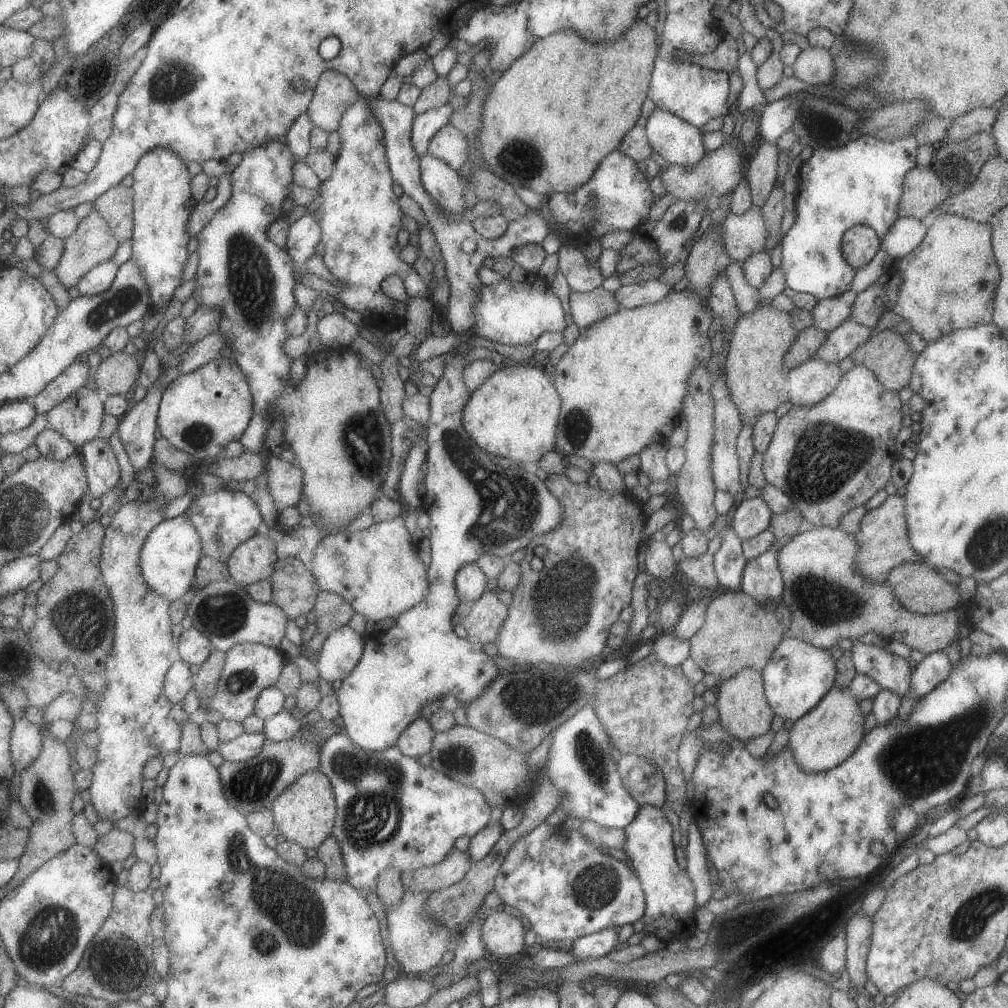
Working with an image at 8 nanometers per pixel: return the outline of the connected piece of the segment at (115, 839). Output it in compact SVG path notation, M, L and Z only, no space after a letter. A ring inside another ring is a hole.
M115 829L101 838L95 850L108 865L117 866L137 852L137 837L132 832Z

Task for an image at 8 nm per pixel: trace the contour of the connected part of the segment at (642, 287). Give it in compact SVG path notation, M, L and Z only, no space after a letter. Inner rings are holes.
M660 279L641 284L622 285L615 293L616 299L623 309L634 309L663 300L673 290Z

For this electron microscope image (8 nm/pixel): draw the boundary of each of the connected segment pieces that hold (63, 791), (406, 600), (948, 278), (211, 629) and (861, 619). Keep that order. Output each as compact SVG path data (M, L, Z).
M47 730L42 756L38 758L37 762L26 768L21 775L23 782L20 801L27 813L34 819L34 826L31 828L33 838L28 852L21 859L21 866L16 878L11 880L4 890L6 893L18 888L20 884L24 884L26 879L30 878L36 870L45 866L50 860L61 853L70 851L79 844L73 830L73 821L77 815L72 808L76 794L80 793L75 780L76 771L76 761L72 758L72 752L70 752L66 740L59 740Z
M406 518L377 523L364 531L346 531L329 535L316 550L315 576L321 591L329 591L344 596L358 613L372 622L386 618L398 618L419 606L431 594L429 568L420 556L418 541L408 530Z
M940 214L922 243L897 263L901 288L895 309L927 343L950 332L993 323L1000 270L991 246L992 228L957 215Z
M232 578L210 584L196 592L189 604L189 616L195 629L199 629L212 640L215 649L232 651L236 646L247 643L263 643L281 649L282 640L287 638L290 616L278 604L257 602L247 587L240 588Z
M815 527L810 532L790 538L779 550L777 562L784 582L782 600L791 613L791 624L784 630L783 640L797 639L818 649L831 649L841 638L848 638L856 643L859 636L875 632L882 635L886 641L899 641L912 651L918 650L926 656L945 651L952 642L960 639L958 632L962 620L956 609L934 615L918 615L905 610L888 584L870 583L855 572L856 554L857 543L853 535L836 527Z

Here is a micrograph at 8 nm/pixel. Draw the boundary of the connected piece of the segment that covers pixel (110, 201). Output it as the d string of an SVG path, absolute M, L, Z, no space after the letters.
M119 185L97 201L96 206L99 212L108 220L114 235L121 243L134 237L136 227L135 197L134 186L127 188Z

